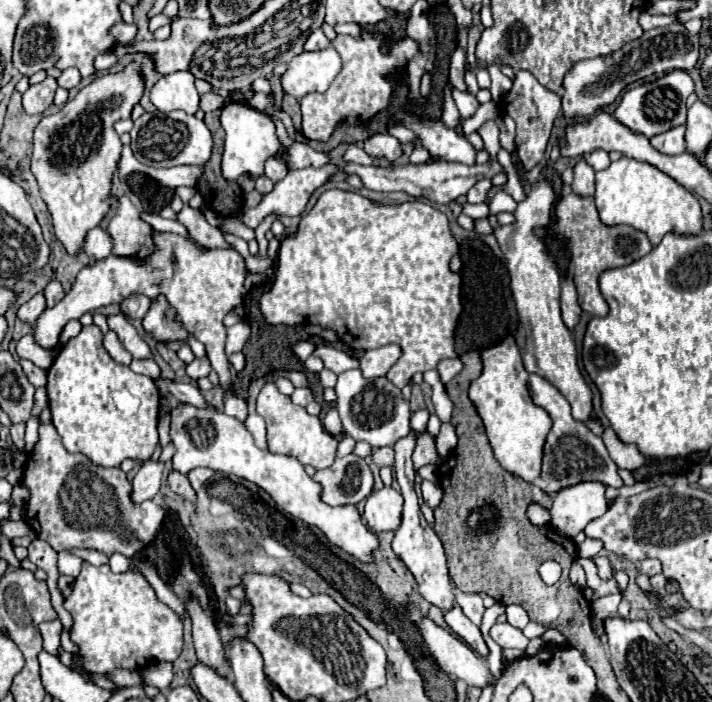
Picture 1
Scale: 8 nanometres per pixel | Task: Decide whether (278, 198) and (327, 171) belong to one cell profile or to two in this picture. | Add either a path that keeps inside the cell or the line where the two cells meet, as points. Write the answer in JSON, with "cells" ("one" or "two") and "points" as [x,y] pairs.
{"cells":"one","points":[[302,186]]}

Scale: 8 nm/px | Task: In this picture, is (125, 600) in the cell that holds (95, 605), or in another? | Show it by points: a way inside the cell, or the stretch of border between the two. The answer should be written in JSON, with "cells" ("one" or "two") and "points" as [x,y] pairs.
{"cells":"one","points":[[109,596]]}

